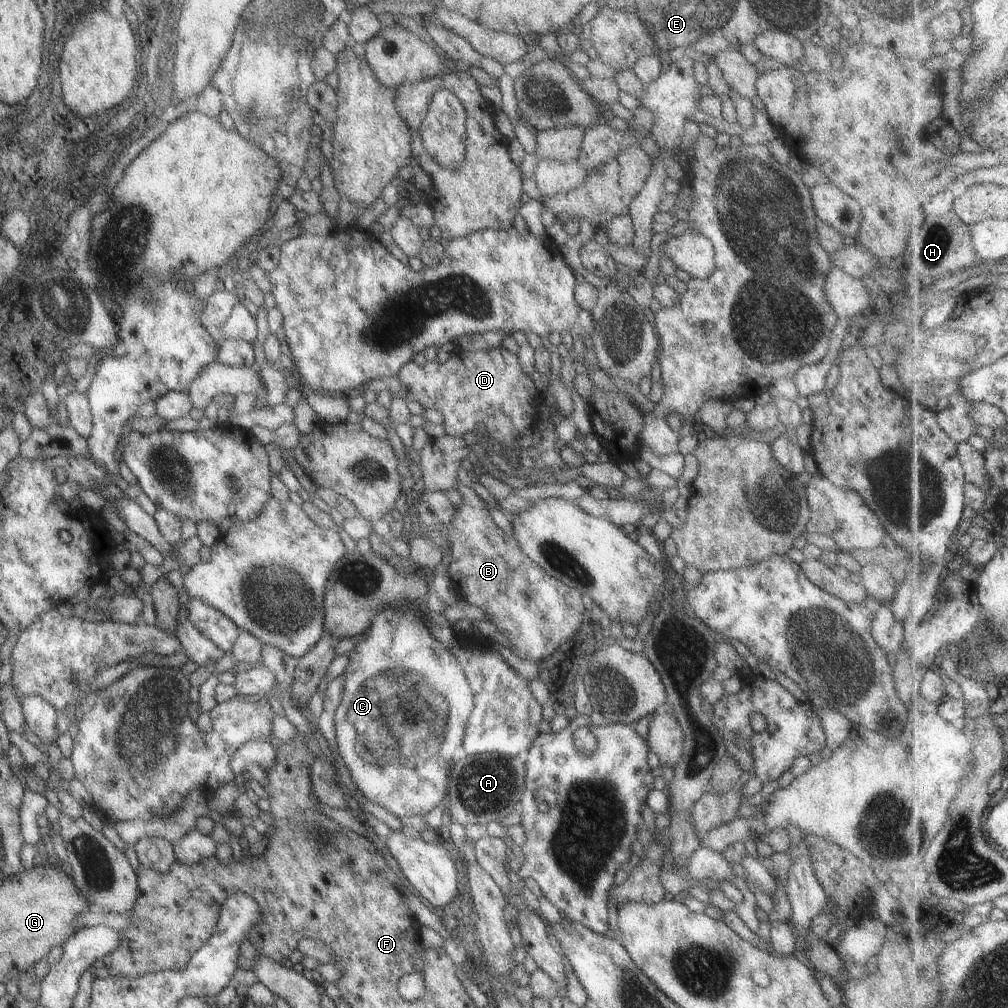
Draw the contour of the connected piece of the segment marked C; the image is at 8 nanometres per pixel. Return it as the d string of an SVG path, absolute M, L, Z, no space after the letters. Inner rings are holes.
M403 606L384 608L380 613L374 614L366 630L367 632L363 632L360 637L357 637L358 641L347 653L348 662L340 674L343 677L343 684L340 690L340 701L334 712L338 752L353 784L356 786L356 790L359 790L369 802L385 808L395 817L424 815L434 806L441 805L440 800L445 797L450 760L454 753L453 750L460 746L465 732L465 725L472 709L472 694L464 677L462 666L457 662L457 659L452 656L447 647L431 635L425 623L421 623L411 609Z

